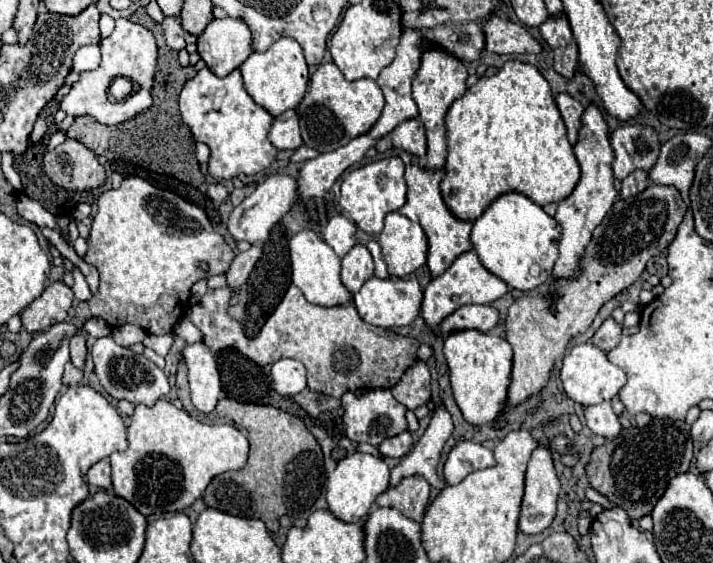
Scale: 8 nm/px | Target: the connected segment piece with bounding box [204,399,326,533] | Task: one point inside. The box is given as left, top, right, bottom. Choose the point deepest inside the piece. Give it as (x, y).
(285, 473)

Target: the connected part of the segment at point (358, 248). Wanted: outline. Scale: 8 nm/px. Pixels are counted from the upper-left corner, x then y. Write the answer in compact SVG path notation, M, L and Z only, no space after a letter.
M354 245L342 259L342 283L356 293L374 275L374 261L364 245Z

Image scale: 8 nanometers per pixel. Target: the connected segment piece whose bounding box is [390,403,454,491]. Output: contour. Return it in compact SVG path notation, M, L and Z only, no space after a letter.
M430 403L428 409L432 415L430 425L420 437L420 441L414 445L414 449L402 459L402 463L392 469L390 485L396 485L402 477L408 475L422 475L434 489L442 491L446 487L446 483L436 475L436 467L440 461L442 447L454 431L454 423L442 403Z

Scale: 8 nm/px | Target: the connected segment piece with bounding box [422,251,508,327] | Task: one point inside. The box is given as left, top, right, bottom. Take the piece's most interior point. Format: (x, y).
(465, 282)

